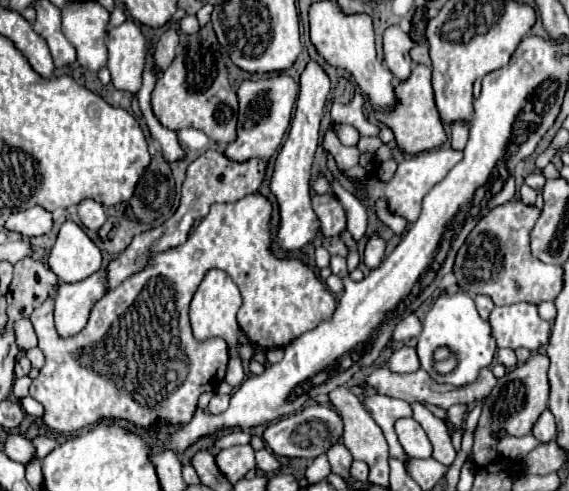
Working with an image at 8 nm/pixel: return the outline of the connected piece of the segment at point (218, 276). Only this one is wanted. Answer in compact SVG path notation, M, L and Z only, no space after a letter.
M209 270L203 278L203 282L199 284L193 300L191 300L191 326L193 326L193 334L197 340L207 340L207 338L225 338L229 344L229 352L241 354L241 360L249 360L253 356L253 350L245 348L237 348L237 332L239 332L239 324L235 320L237 310L241 308L241 294L237 284L229 278L229 274L225 274L223 270Z

